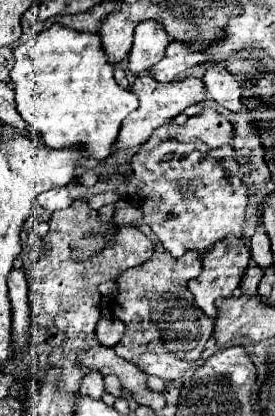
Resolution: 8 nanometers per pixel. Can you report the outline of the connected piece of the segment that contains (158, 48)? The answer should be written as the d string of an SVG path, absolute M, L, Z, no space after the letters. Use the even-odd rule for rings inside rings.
M157 19L143 21L135 27L135 41L129 51L129 69L141 73L165 57L169 35Z

